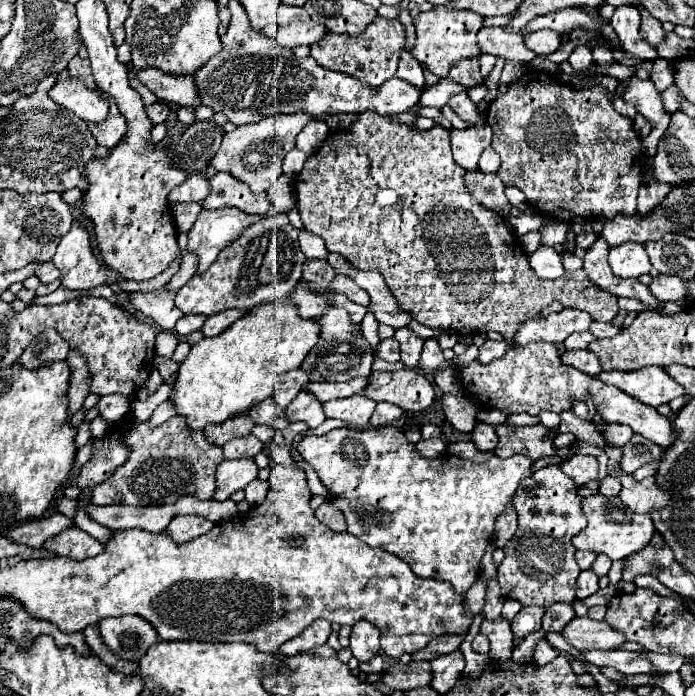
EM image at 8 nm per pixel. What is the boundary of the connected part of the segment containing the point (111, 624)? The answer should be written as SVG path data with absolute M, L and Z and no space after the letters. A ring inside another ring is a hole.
M137 615L103 619L99 623L99 633L103 643L113 649L113 653L129 661L139 661L145 651L159 641L153 625Z

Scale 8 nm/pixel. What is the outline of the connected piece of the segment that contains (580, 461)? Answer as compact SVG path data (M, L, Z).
M573 455L569 461L561 463L561 469L581 487L585 485L587 481L591 479L597 479L599 477L599 465L597 465L597 459L595 457L589 457L589 455Z

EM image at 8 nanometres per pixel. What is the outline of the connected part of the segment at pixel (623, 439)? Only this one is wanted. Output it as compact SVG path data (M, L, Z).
M609 423L605 427L605 439L615 445L615 447L621 447L621 445L627 445L627 441L631 441L633 437L633 429L629 429L629 425L619 425L619 423Z

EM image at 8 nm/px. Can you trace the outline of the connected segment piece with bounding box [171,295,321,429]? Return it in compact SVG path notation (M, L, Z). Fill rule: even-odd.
M291 295L281 301L275 301L275 303L269 301L269 303L253 307L241 319L237 319L229 329L225 329L221 335L217 335L213 339L205 337L203 341L199 341L197 345L191 347L189 357L179 365L177 383L171 393L177 413L187 419L187 425L191 429L203 429L209 423L223 423L229 417L249 411L251 405L257 405L259 401L263 401L265 397L269 397L273 393L277 375L301 367L305 355L317 343L319 333L321 333L319 321L301 319Z

